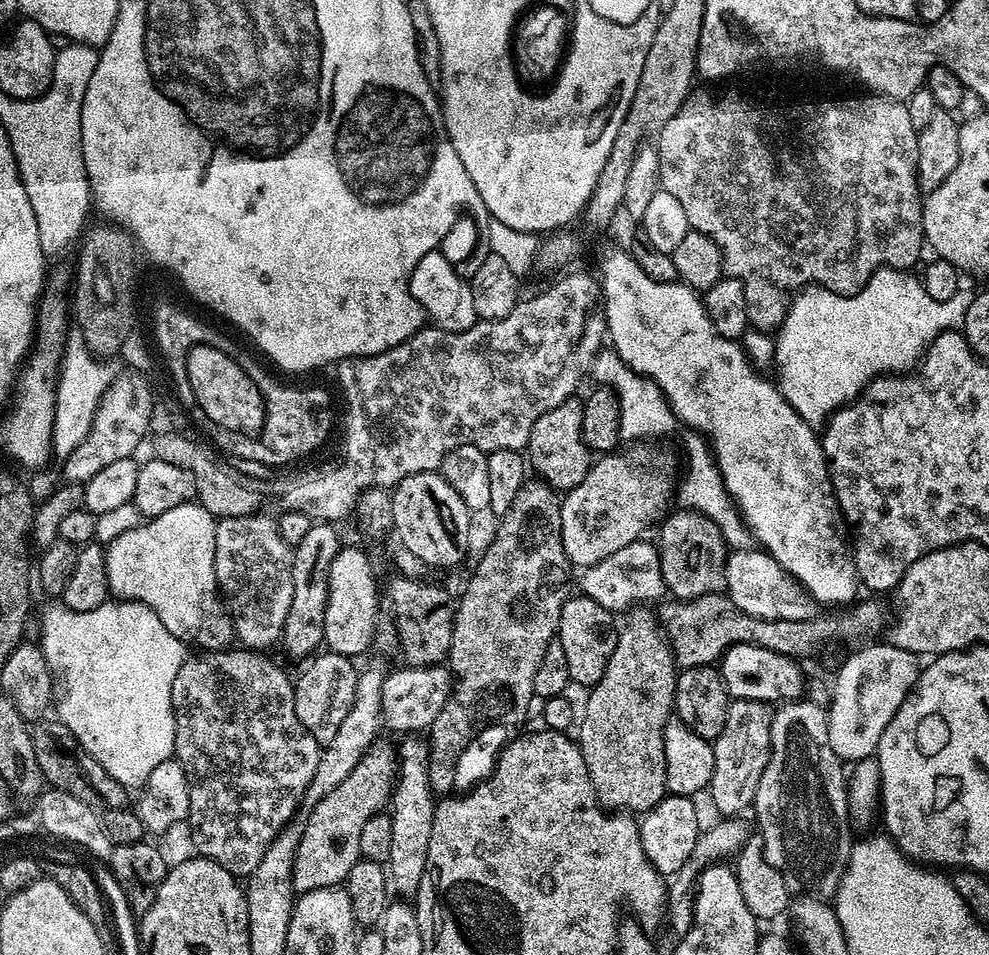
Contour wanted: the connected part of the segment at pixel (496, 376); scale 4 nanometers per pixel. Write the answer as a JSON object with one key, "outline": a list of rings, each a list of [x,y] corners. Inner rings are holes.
{"outline":[[[571,272],[564,274],[569,274],[569,276],[554,281],[545,292],[540,292],[537,296],[530,297],[529,300],[528,297],[521,298],[514,306],[514,310],[510,310],[510,314],[506,314],[504,320],[477,320],[476,324],[470,326],[470,330],[465,332],[447,332],[435,326],[425,326],[410,338],[406,338],[406,342],[402,342],[390,350],[382,350],[373,356],[354,356],[339,361],[340,384],[344,387],[345,398],[348,399],[348,429],[344,432],[344,464],[332,469],[324,476],[316,476],[296,483],[294,492],[283,498],[284,505],[282,506],[295,512],[316,514],[319,521],[334,524],[337,523],[336,520],[342,520],[347,515],[349,517],[355,511],[357,498],[361,491],[368,488],[390,490],[402,478],[406,478],[410,474],[437,471],[442,458],[446,458],[446,454],[450,454],[450,450],[454,450],[458,446],[467,444],[478,446],[478,450],[487,453],[498,450],[520,452],[527,449],[530,430],[534,430],[534,422],[538,422],[538,418],[542,418],[542,414],[546,414],[546,410],[554,410],[554,406],[573,399],[577,395],[576,387],[579,386],[580,379],[589,375],[593,358],[602,351],[603,344],[600,343],[605,343],[606,340],[600,285],[597,277],[593,273],[591,276],[588,272]]]}

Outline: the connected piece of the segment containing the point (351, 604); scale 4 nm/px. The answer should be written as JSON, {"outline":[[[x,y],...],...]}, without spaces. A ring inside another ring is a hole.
{"outline":[[[341,547],[340,552],[330,562],[328,571],[328,597],[326,598],[326,618],[324,626],[324,644],[327,651],[337,652],[349,658],[357,658],[374,644],[374,633],[378,613],[376,610],[382,606],[382,596],[376,593],[376,572],[372,569],[372,564],[368,561],[368,556],[360,548]]]}

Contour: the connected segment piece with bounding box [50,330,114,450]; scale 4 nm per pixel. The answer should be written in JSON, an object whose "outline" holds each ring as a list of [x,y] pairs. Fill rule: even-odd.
{"outline":[[[79,331],[67,333],[64,341],[64,357],[60,359],[60,374],[56,381],[56,409],[54,410],[54,430],[50,433],[53,449],[76,448],[86,438],[98,410],[102,394],[110,386],[114,372],[107,368],[105,361],[95,355],[82,339]]]}

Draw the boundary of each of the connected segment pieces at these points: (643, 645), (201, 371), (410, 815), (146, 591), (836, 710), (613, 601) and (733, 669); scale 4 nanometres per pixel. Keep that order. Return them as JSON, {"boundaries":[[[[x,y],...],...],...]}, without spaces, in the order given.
{"boundaries":[[[[633,607],[623,617],[624,624],[622,620],[616,633],[614,654],[610,654],[606,674],[602,674],[600,681],[592,685],[587,693],[589,696],[584,704],[584,717],[581,720],[579,717],[578,720],[578,743],[582,750],[582,758],[586,758],[586,770],[590,770],[590,782],[594,786],[597,798],[605,809],[629,814],[650,811],[666,795],[664,727],[673,715],[676,702],[676,658],[668,637],[660,627],[657,613],[648,608],[651,607]]],[[[198,345],[188,351],[185,360],[186,378],[193,398],[208,418],[226,430],[247,434],[259,433],[264,426],[264,395],[252,379],[225,352],[210,345]]],[[[408,734],[398,744],[398,771],[396,783],[392,785],[390,815],[392,836],[390,858],[386,871],[390,877],[390,888],[397,897],[415,897],[426,870],[426,858],[430,850],[430,830],[434,826],[434,810],[438,800],[430,786],[428,773],[428,742],[416,734]]],[[[189,502],[174,506],[173,509],[166,510],[165,513],[158,514],[152,519],[145,519],[137,528],[128,528],[125,532],[120,532],[111,537],[107,541],[104,548],[106,578],[108,579],[108,590],[113,597],[121,600],[137,600],[146,606],[150,606],[150,610],[154,610],[154,614],[158,614],[158,618],[162,618],[162,626],[166,626],[166,630],[170,630],[170,634],[174,634],[174,638],[178,638],[186,646],[193,644],[193,649],[203,650],[205,652],[219,652],[229,647],[228,643],[233,643],[234,633],[232,631],[232,617],[228,615],[225,605],[222,603],[220,589],[216,587],[216,571],[214,570],[214,534],[216,533],[217,517],[211,516],[199,502]]],[[[866,644],[852,653],[836,674],[834,690],[828,704],[827,733],[830,748],[842,762],[855,762],[871,757],[882,731],[916,684],[920,673],[920,658],[893,644]]],[[[641,538],[630,542],[630,546],[622,546],[622,550],[614,550],[614,554],[602,558],[602,562],[583,569],[579,573],[579,591],[613,614],[623,613],[639,602],[659,601],[659,596],[663,597],[666,592],[660,570],[660,553],[655,543],[647,544],[646,541]]],[[[735,644],[724,651],[718,661],[718,671],[732,700],[761,700],[772,706],[777,702],[799,700],[805,695],[804,672],[791,656],[774,654],[753,644]]]]}

